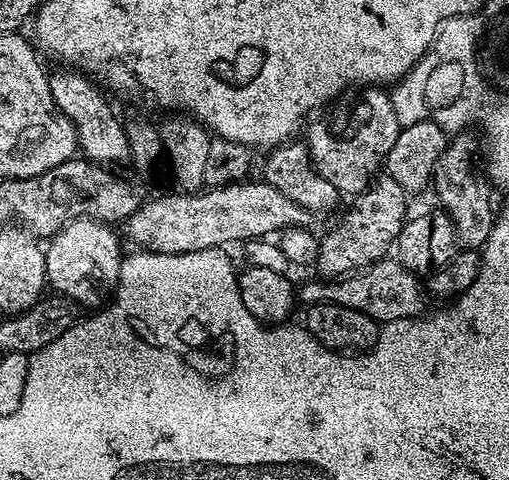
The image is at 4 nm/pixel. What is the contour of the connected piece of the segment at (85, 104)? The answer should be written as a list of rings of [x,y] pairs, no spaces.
[[[61,69],[65,71],[52,72],[49,75],[49,88],[51,89],[51,97],[55,101],[55,105],[59,105],[61,112],[66,115],[73,126],[77,129],[77,145],[80,154],[84,158],[91,159],[95,163],[102,165],[117,165],[120,159],[128,160],[129,156],[129,142],[127,141],[127,133],[125,132],[124,122],[113,112],[113,107],[108,103],[106,92],[94,80],[90,79],[88,75],[76,69]]]

